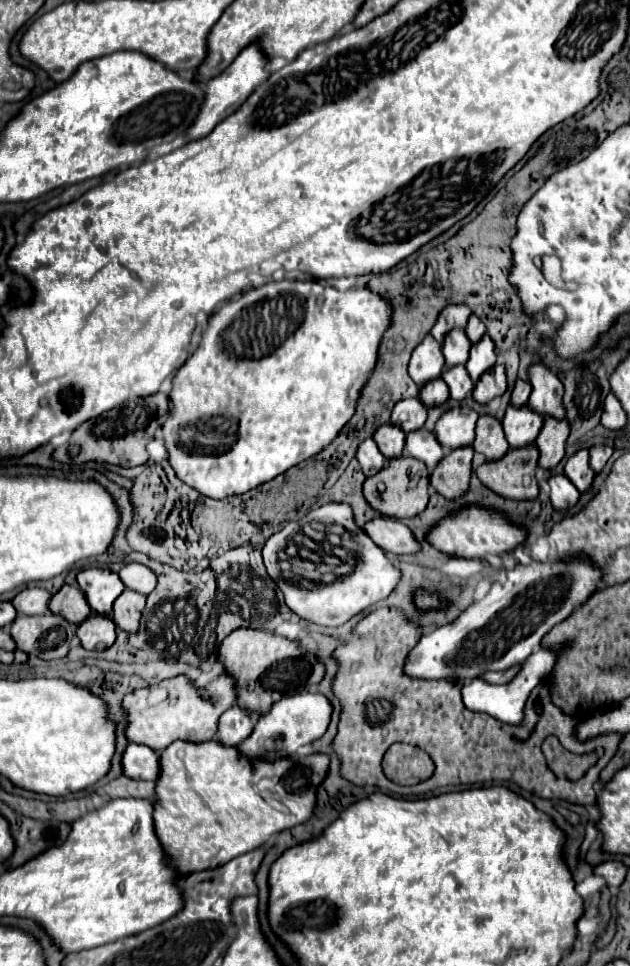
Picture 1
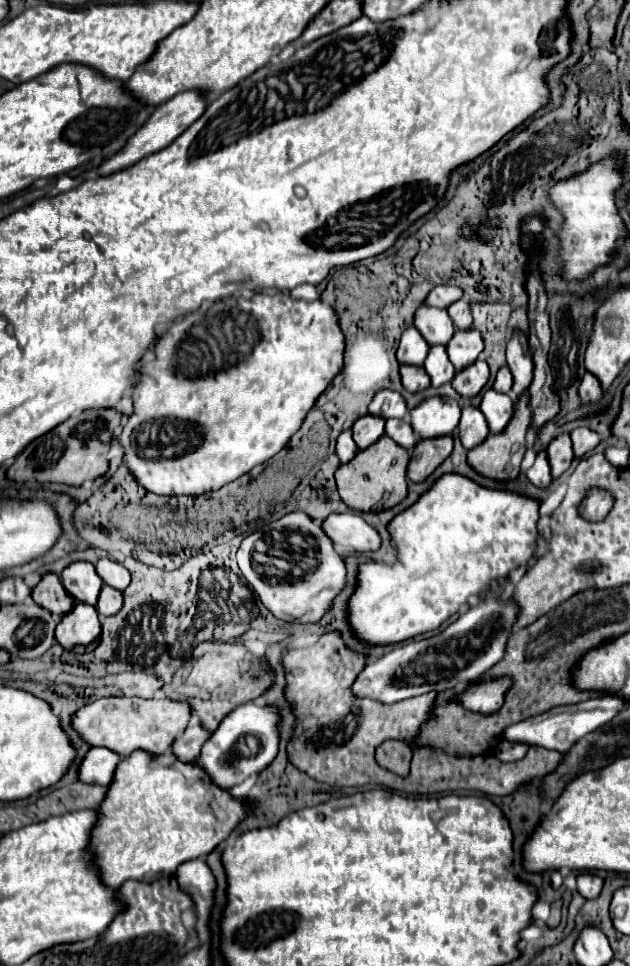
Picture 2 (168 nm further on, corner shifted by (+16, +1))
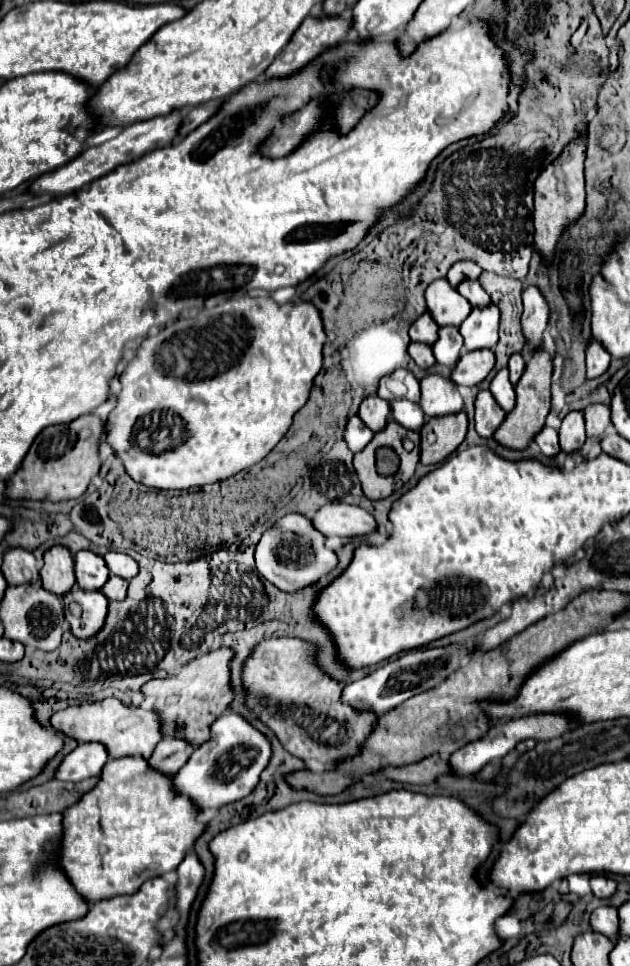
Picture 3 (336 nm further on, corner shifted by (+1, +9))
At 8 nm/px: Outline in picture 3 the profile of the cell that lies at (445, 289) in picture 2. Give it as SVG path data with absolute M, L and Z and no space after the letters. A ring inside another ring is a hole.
M457 262L451 266L449 274L447 274L447 280L453 288L457 288L463 280L477 280L481 274L481 268L473 262Z

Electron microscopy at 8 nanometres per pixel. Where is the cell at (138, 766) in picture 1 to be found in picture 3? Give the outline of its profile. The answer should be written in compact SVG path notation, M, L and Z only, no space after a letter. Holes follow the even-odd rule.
M83 742L63 760L63 764L57 770L57 780L79 782L85 778L99 778L107 760L109 752L103 744Z

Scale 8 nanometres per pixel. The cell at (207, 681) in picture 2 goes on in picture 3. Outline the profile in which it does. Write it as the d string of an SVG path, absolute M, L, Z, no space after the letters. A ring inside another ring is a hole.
M219 648L205 656L191 660L187 666L179 670L177 676L171 678L155 678L143 686L147 696L157 696L155 710L161 714L163 734L175 734L179 738L187 738L191 744L203 744L209 740L211 724L229 710L233 702L231 688L231 660L235 652L231 648Z

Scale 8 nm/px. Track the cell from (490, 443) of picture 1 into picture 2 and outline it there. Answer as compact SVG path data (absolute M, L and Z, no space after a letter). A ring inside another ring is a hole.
M474 406L462 408L462 418L460 418L458 428L460 428L462 446L464 446L466 450L476 448L476 446L482 444L482 442L488 438L488 434L490 434L484 414L482 414L478 408L474 408Z

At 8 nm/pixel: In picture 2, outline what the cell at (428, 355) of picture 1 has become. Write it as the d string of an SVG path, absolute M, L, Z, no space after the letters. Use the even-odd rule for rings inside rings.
M414 326L406 328L402 332L400 338L400 346L398 346L398 360L400 364L414 364L414 366L422 366L424 364L424 356L428 354L428 342L420 336L420 332L416 332Z

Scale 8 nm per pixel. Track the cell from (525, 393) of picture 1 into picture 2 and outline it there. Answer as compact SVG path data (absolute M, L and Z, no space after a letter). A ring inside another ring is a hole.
M502 366L498 370L496 382L494 382L494 390L496 392L502 392L502 394L508 394L512 390L512 374L510 374L510 368L508 366Z

